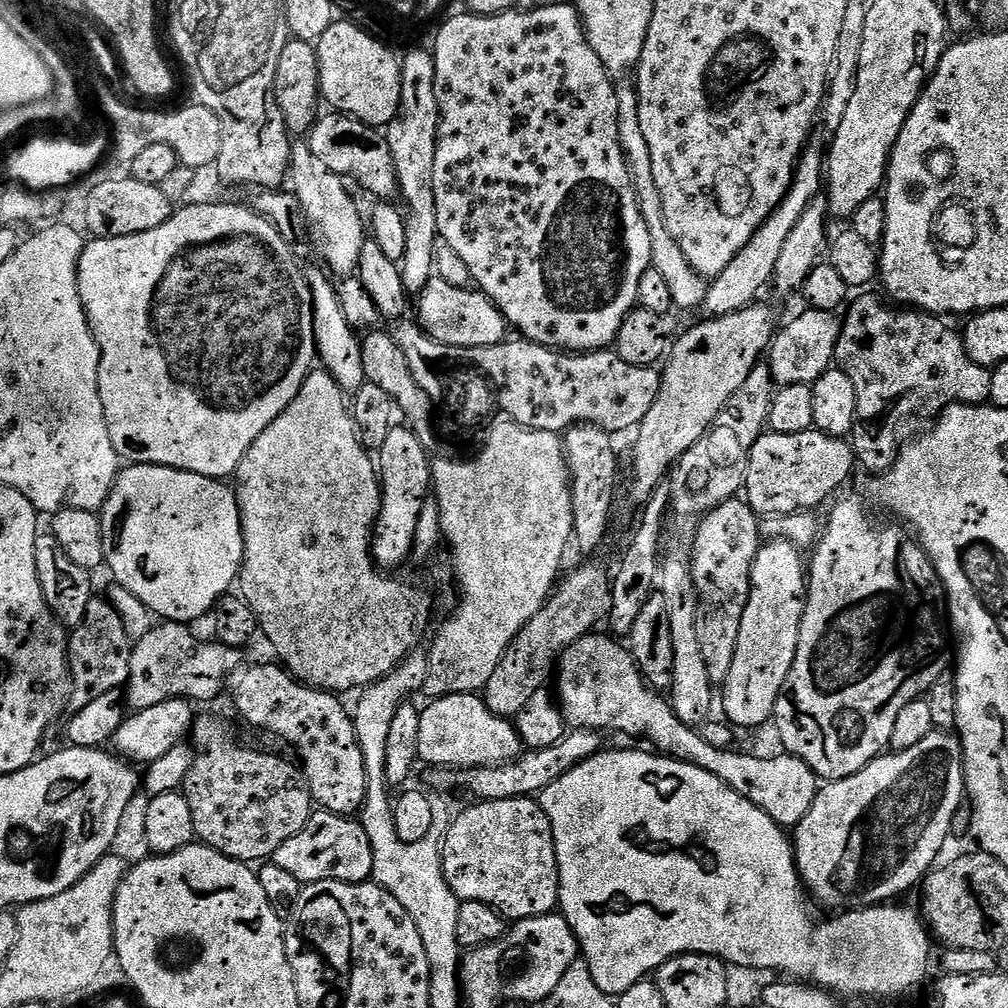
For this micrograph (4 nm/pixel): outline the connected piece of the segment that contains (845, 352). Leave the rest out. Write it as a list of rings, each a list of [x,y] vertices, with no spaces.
[[[864,296],[854,304],[847,309],[848,317],[842,320],[836,360],[858,390],[860,420],[872,424],[876,452],[869,454],[868,464],[872,468],[887,470],[896,463],[901,448],[913,439],[912,423],[916,419],[931,421],[951,404],[987,405],[992,399],[992,373],[970,358],[963,335],[959,331],[955,332],[947,324],[947,319],[935,314],[913,314],[891,303],[883,304],[872,296]]]

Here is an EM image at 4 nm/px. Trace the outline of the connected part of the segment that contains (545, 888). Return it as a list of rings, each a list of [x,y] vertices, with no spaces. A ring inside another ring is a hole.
[[[515,796],[509,800],[486,800],[483,802],[473,803],[473,808],[468,808],[452,825],[448,828],[448,837],[445,835],[442,840],[442,851],[444,853],[444,877],[450,886],[450,890],[454,890],[456,897],[461,900],[469,900],[470,902],[486,902],[486,906],[493,908],[495,912],[507,918],[512,922],[529,920],[535,916],[546,916],[557,911],[560,902],[560,866],[556,857],[556,843],[554,842],[554,834],[550,826],[550,818],[542,810],[542,806],[532,798],[527,796]]]

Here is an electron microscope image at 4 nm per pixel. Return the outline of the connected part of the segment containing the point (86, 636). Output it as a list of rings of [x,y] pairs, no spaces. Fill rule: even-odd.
[[[93,598],[88,607],[88,616],[70,636],[70,656],[74,662],[74,676],[80,679],[80,692],[85,701],[92,702],[103,692],[123,689],[131,674],[130,656],[134,641],[128,636],[123,620],[114,606],[104,598]]]

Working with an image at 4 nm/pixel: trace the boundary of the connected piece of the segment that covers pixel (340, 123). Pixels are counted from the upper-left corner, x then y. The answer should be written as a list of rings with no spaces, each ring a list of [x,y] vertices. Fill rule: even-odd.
[[[336,118],[329,124],[317,123],[311,129],[312,138],[311,155],[325,168],[331,172],[338,173],[339,176],[357,180],[366,191],[380,202],[388,202],[393,199],[392,195],[398,192],[398,179],[396,167],[392,161],[392,151],[388,149],[387,139],[380,136],[379,131],[373,130],[369,125],[361,120],[351,118]]]

